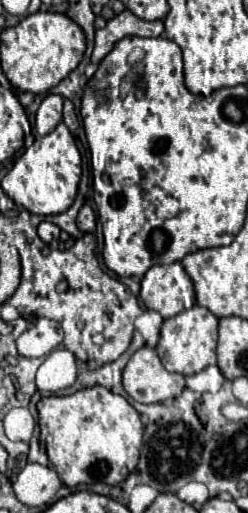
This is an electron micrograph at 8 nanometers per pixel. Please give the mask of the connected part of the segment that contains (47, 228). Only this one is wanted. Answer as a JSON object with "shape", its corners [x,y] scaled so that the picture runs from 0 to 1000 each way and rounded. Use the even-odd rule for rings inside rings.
{"shape":[[[169,431],[169,435],[153,439],[153,462],[161,462],[169,470],[202,474],[202,470],[226,466],[234,458],[242,458],[242,442],[226,442],[218,435],[202,435],[202,431]]]}

